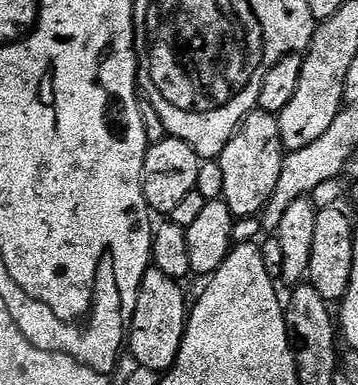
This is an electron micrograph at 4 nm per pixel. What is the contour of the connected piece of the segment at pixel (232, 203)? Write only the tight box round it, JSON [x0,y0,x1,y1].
[218,109,285,217]

